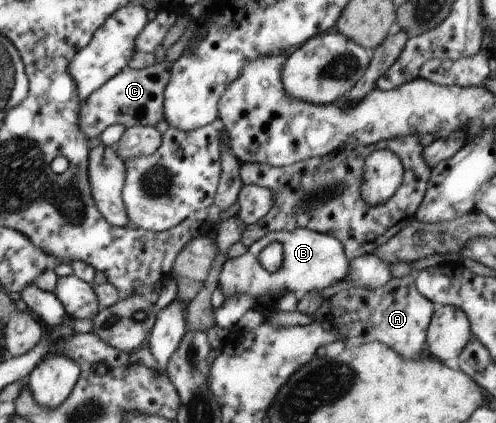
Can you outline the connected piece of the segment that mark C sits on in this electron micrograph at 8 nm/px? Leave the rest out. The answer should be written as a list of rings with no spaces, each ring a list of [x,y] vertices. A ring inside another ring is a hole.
[[[164,58],[162,62],[139,70],[126,67],[118,75],[107,80],[98,91],[81,102],[82,109],[78,114],[78,124],[82,132],[90,138],[95,138],[100,136],[105,128],[115,124],[123,127],[138,125],[154,127],[165,116],[162,112],[162,103],[166,85],[170,81],[172,64],[173,62],[168,62]]]

